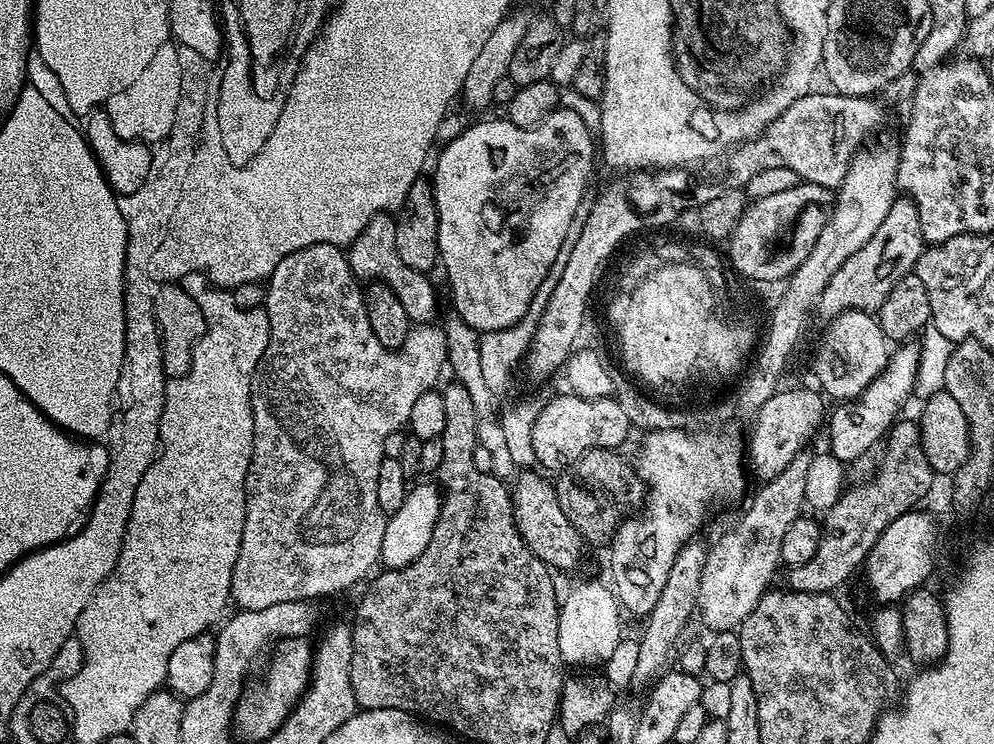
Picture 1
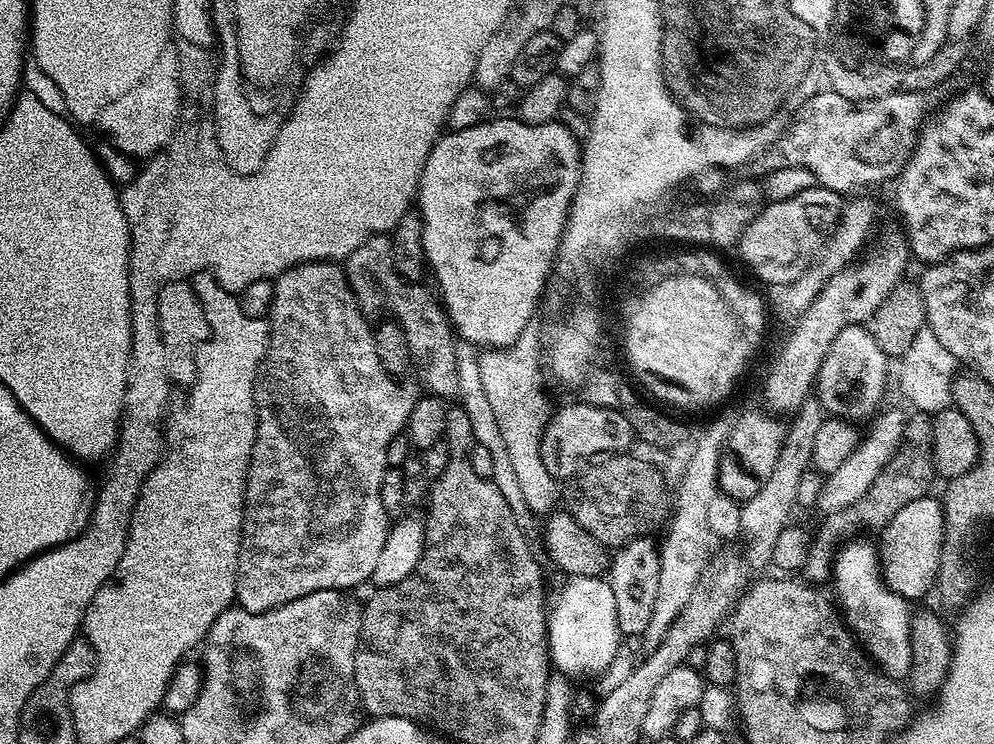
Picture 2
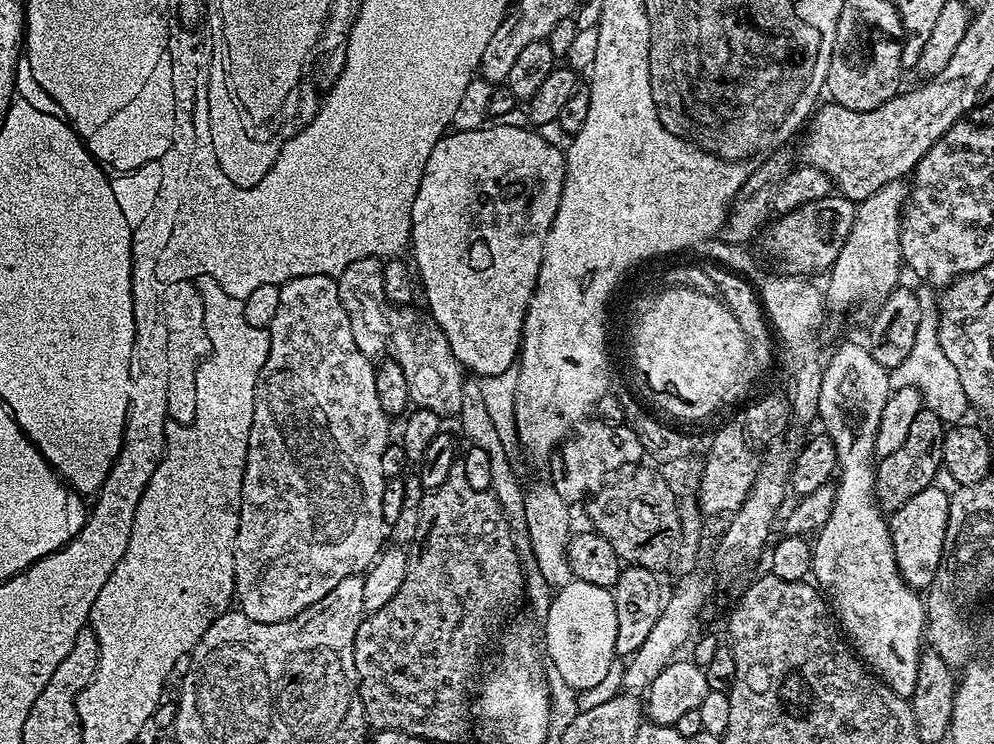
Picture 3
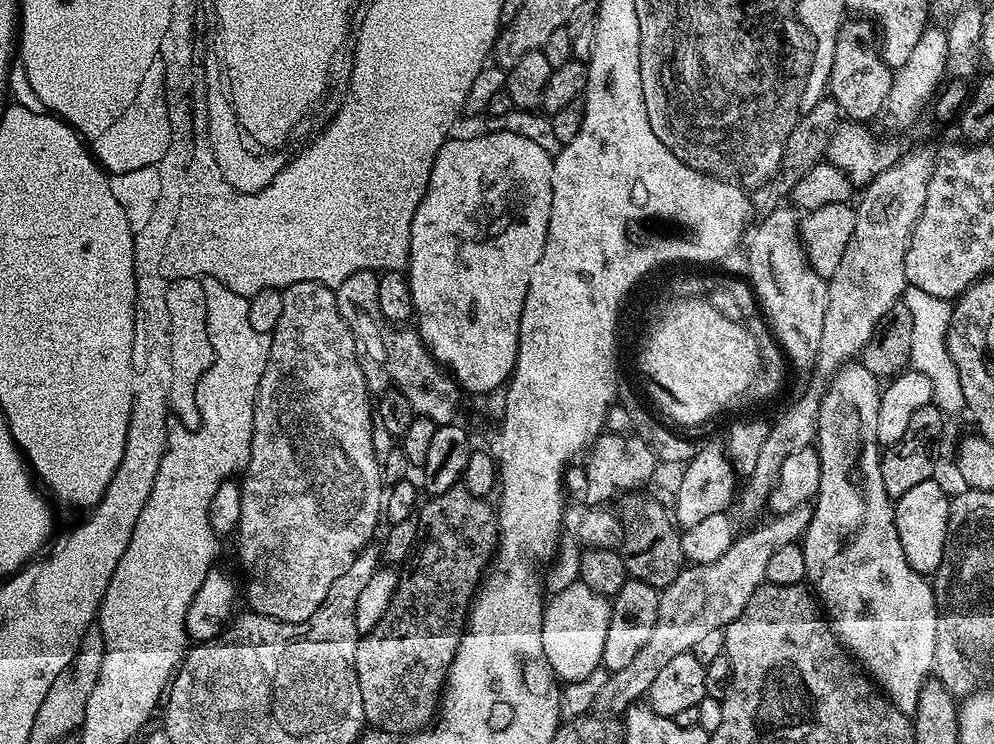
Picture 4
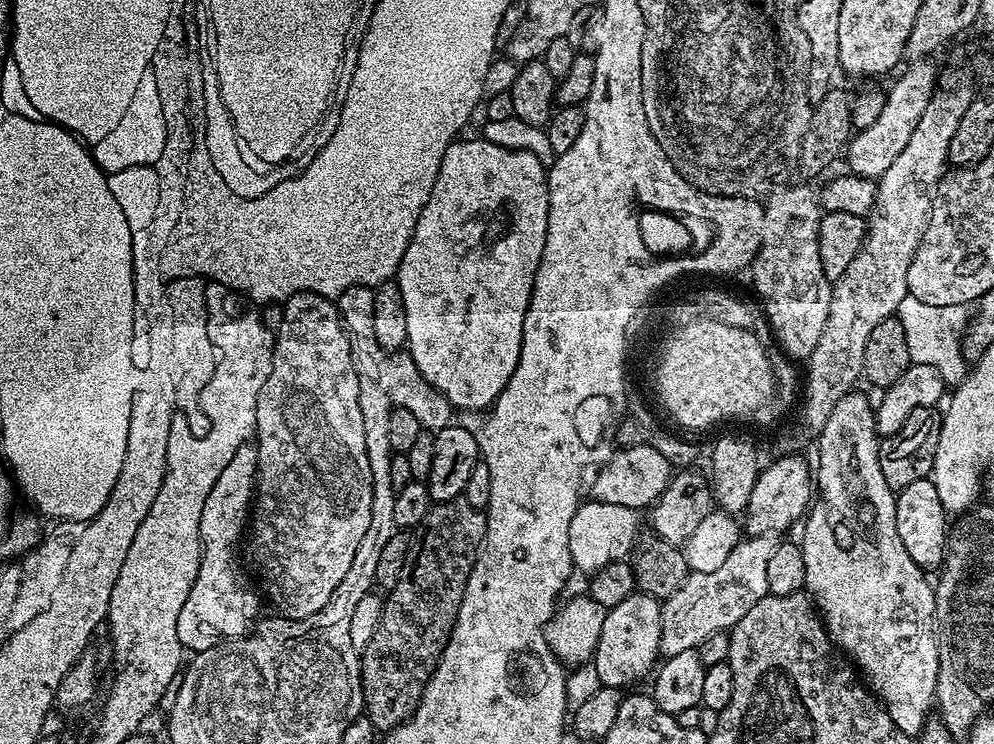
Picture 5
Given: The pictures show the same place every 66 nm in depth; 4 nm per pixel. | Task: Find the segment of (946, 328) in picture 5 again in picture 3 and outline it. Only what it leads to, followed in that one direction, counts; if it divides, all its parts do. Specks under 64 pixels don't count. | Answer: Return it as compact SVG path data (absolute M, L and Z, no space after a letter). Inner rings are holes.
M920 286L915 289L916 297L922 310L922 318L918 322L918 335L914 338L914 346L910 346L910 358L906 365L908 372L907 387L917 388L924 400L924 407L934 410L938 418L944 420L945 425L955 426L965 419L970 412L970 405L966 398L966 390L962 390L962 382L958 382L958 370L950 363L950 358L942 354L942 346L938 342L938 300L932 297L933 289Z

